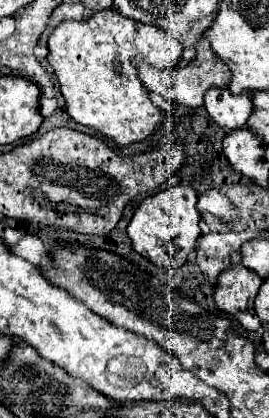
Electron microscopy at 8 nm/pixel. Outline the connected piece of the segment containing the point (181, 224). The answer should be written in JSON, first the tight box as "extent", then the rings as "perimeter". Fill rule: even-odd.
{"extent":[128,185,200,269],"perimeter":[[[176,185],[162,193],[146,197],[138,205],[132,221],[128,223],[128,237],[134,251],[162,267],[176,269],[184,265],[188,253],[196,247],[196,239],[200,235],[200,213],[196,211],[196,199],[198,193],[190,185]]]}

